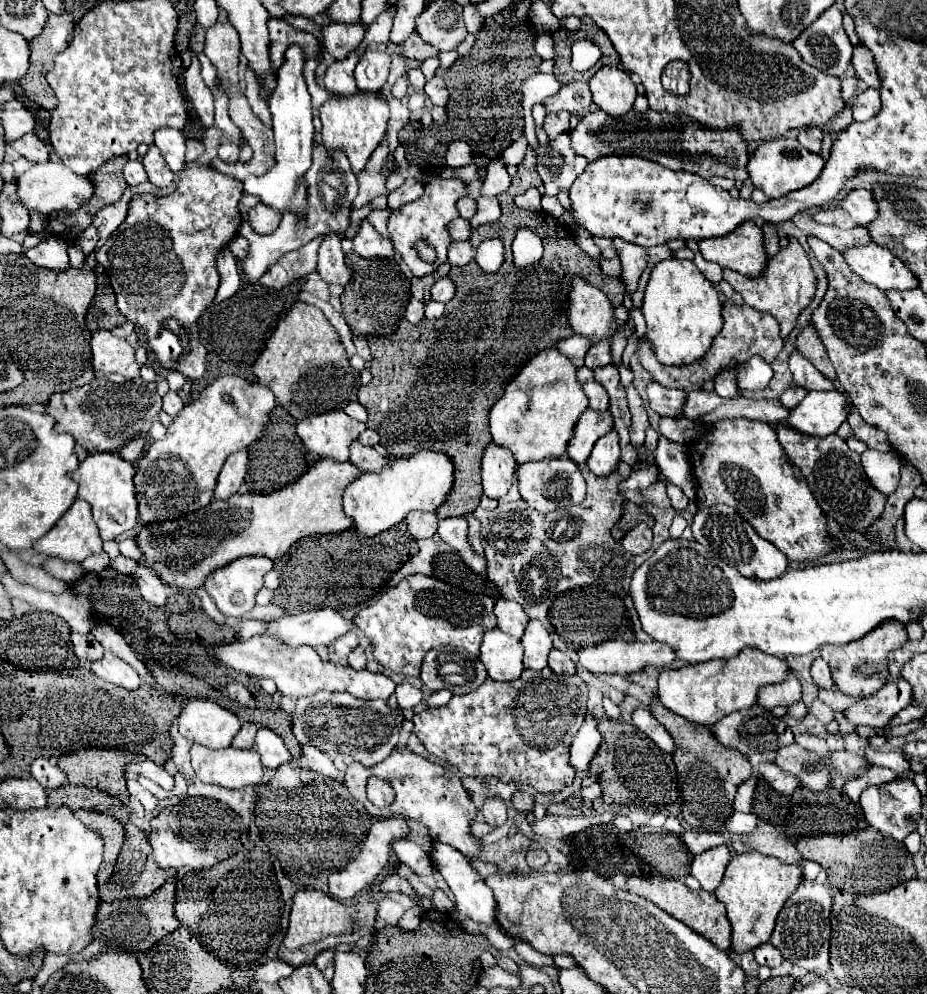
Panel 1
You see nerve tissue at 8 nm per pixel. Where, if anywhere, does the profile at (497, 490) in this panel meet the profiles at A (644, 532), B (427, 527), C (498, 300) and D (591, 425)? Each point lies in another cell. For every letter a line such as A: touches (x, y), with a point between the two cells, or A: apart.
A: apart
B: apart
C: touches (481, 468)
D: apart

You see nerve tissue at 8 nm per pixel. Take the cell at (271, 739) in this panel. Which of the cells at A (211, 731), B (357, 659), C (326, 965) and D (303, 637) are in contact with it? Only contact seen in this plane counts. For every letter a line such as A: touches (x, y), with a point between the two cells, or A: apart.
A: apart
B: apart
C: apart
D: apart

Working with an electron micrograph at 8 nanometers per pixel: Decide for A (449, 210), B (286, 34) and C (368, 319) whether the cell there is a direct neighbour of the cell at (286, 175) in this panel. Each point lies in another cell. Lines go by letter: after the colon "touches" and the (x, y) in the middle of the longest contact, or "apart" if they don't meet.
A: apart
B: touches (286, 50)
C: apart

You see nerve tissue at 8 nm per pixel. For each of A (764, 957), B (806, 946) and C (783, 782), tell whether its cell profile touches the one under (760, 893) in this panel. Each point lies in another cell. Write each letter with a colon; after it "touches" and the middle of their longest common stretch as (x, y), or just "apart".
A: touches (760, 944)
B: touches (782, 908)
C: apart

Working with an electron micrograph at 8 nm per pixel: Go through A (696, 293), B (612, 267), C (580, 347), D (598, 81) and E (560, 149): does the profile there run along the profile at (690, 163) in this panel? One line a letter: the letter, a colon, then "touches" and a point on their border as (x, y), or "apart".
A: apart
B: apart
C: apart
D: touches (610, 114)
E: touches (574, 148)

